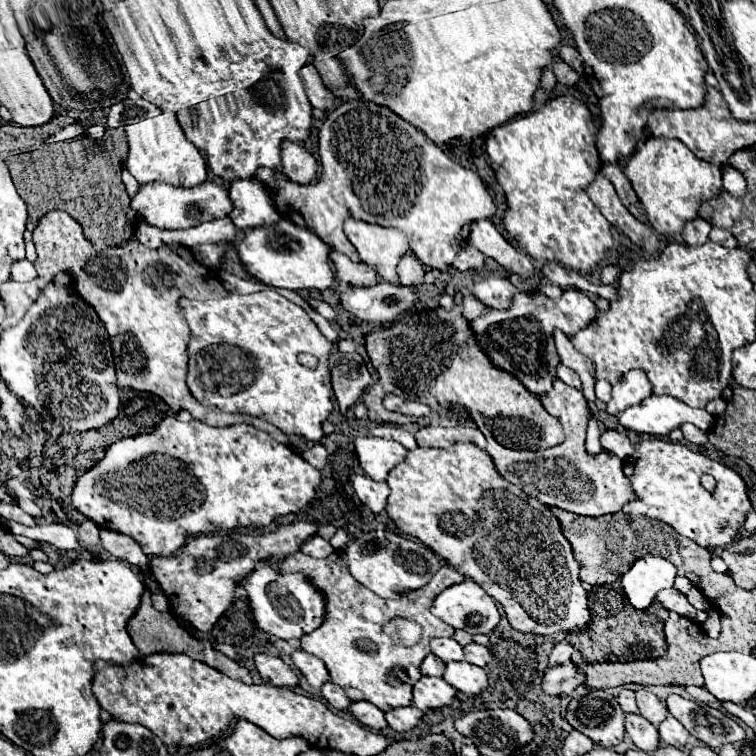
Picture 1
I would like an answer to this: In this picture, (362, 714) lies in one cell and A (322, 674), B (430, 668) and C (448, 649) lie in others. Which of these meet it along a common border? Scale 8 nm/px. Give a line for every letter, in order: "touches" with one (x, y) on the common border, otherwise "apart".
A: apart
B: apart
C: apart

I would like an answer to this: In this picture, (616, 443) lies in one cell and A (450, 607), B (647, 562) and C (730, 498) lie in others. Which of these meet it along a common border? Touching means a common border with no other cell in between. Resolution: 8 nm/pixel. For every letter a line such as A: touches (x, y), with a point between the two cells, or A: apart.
A: apart
B: apart
C: touches (630, 455)

